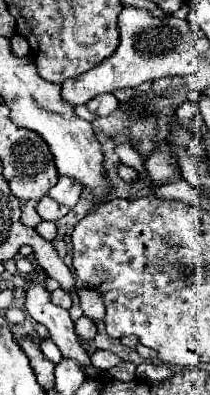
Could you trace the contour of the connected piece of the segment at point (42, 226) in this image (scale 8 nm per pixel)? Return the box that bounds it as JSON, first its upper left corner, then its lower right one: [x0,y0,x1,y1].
[35,221,57,243]

